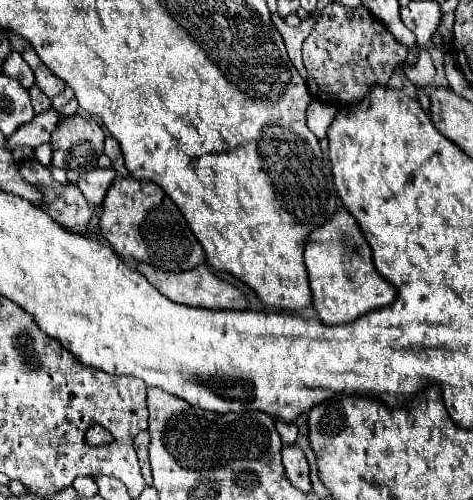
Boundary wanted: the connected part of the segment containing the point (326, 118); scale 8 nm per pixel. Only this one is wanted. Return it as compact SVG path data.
M313 101L307 109L307 127L319 137L327 137L327 129L329 125L333 123L337 115L337 107L335 105L327 105L327 103L319 103L319 101Z

